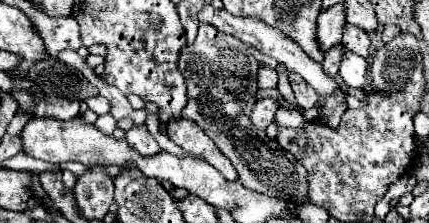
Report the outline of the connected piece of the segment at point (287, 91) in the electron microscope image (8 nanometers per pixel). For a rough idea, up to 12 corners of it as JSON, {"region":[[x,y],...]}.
{"region":[[286,71],[279,73],[277,88],[284,98],[295,103]]}

